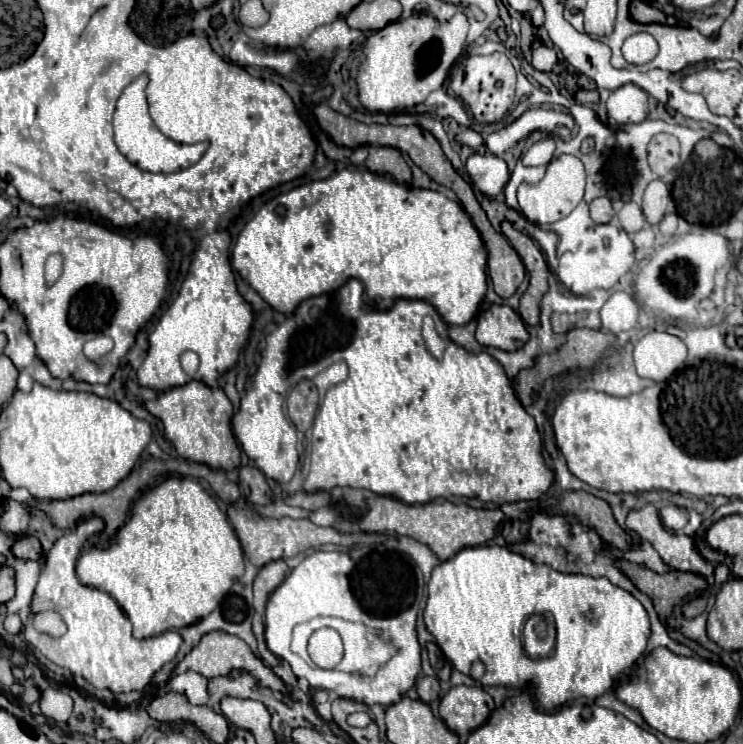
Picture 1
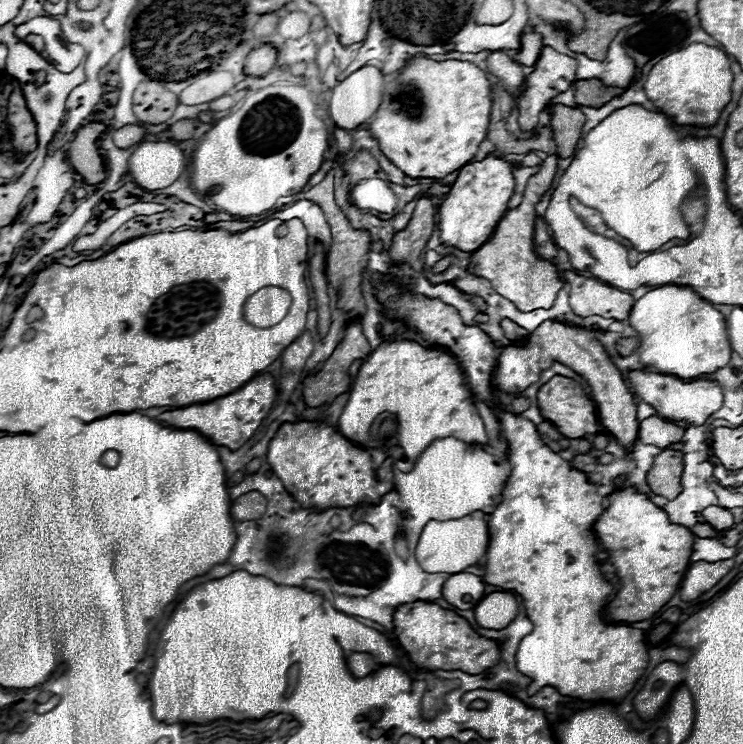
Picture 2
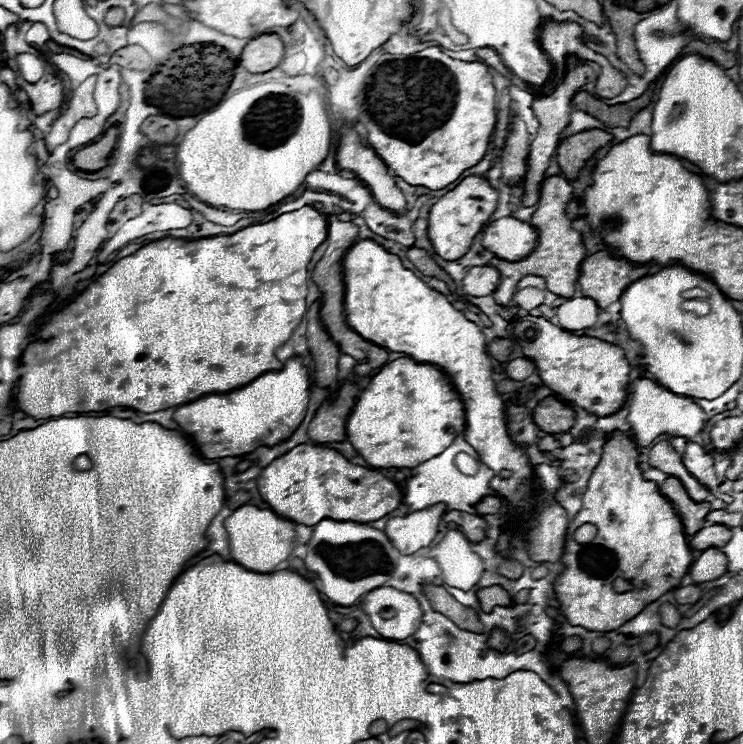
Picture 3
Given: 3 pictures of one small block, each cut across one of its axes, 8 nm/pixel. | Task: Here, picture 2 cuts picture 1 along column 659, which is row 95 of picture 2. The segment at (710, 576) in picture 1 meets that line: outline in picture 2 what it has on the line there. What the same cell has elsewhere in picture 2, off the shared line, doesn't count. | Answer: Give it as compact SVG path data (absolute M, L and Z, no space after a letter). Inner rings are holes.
M544 46L536 64L534 64L534 72L530 76L526 76L526 82L524 82L524 90L520 92L522 96L516 96L514 98L514 106L518 110L518 124L522 130L526 132L532 132L538 124L538 116L540 112L550 104L550 98L558 92L566 92L572 82L576 80L576 68L578 68L578 62L566 54L558 54L554 48L550 46Z

